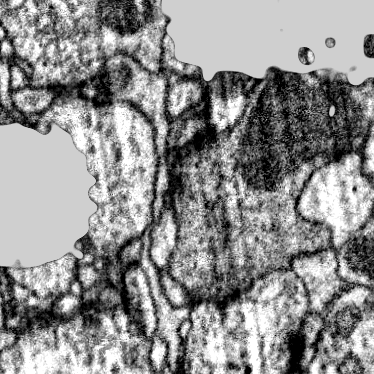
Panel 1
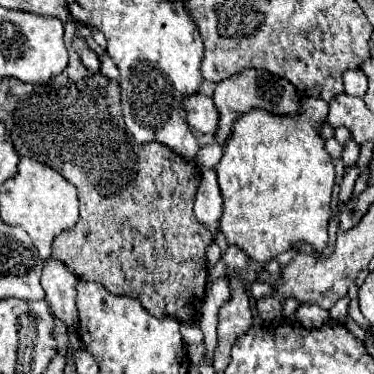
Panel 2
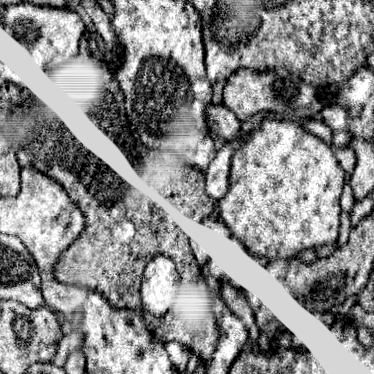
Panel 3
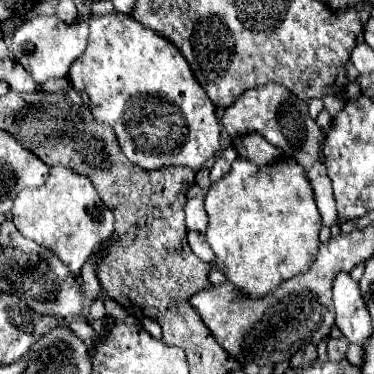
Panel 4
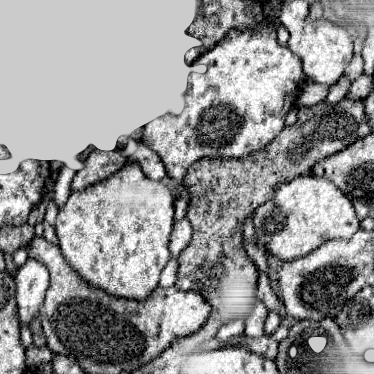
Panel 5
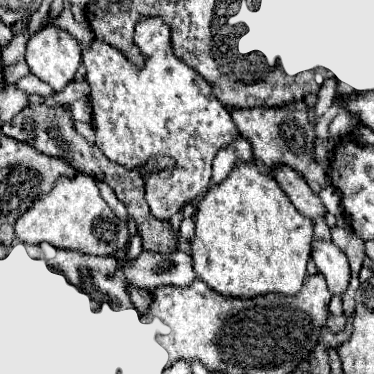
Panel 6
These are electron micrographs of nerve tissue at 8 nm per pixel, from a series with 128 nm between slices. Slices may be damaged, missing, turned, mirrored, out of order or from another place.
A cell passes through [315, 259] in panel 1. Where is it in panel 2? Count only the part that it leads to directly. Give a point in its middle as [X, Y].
[61, 286]

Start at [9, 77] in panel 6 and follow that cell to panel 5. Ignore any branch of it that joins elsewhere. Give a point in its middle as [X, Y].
[355, 68]

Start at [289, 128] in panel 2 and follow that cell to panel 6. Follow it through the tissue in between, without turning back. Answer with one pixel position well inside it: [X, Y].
[248, 239]

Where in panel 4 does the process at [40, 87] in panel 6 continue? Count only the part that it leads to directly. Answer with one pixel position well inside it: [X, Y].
[61, 87]

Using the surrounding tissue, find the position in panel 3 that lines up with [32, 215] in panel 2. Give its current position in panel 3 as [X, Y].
[23, 224]

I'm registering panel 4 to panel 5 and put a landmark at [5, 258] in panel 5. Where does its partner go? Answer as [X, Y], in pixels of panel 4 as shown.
[368, 258]

